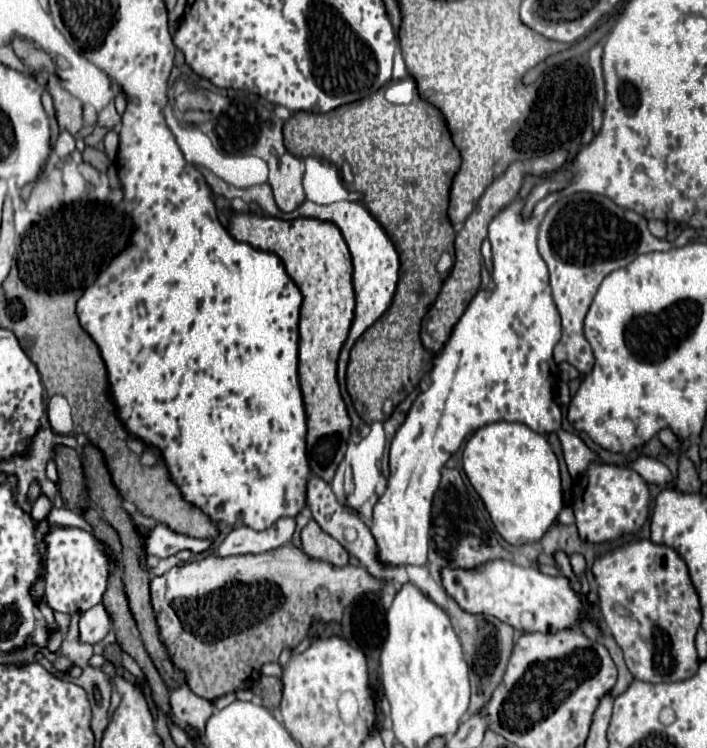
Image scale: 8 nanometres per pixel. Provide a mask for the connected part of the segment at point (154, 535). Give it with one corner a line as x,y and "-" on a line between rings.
156,524
156,528
152,532
144,530
142,526
138,526
140,534
144,536
144,544
146,544
146,554
154,554
160,558
168,558
178,554
180,550
190,550
192,554
202,554
212,546
212,540
198,540
198,538
190,538
178,532
172,532
168,526
164,524

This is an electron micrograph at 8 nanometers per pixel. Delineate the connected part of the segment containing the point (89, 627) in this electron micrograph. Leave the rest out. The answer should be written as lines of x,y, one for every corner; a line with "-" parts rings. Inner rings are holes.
98,604
96,608
90,608
80,616
80,642
96,644
106,638
106,634
112,628
112,618
104,604

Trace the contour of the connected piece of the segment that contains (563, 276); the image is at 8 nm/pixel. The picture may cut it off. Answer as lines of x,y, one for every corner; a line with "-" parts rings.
574,192
558,198
544,214
538,230
538,252
548,266
552,298
562,318
562,338
556,344
554,360
568,362
582,374
590,374
594,352
584,336
584,318
598,286
610,272
626,268
640,254
670,248
670,242
658,240
648,232
644,216
620,208
606,196

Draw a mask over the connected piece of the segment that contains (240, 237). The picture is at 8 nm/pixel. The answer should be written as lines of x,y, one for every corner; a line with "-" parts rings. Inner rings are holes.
240,212
230,214
228,232
238,242
246,242
252,248
276,254
304,296
300,308
298,376
308,416
308,460
316,476
332,482
350,440
350,416
336,376
338,356
348,338
356,306
352,286
352,258
346,240
332,222
316,218
296,218
288,222
282,218

